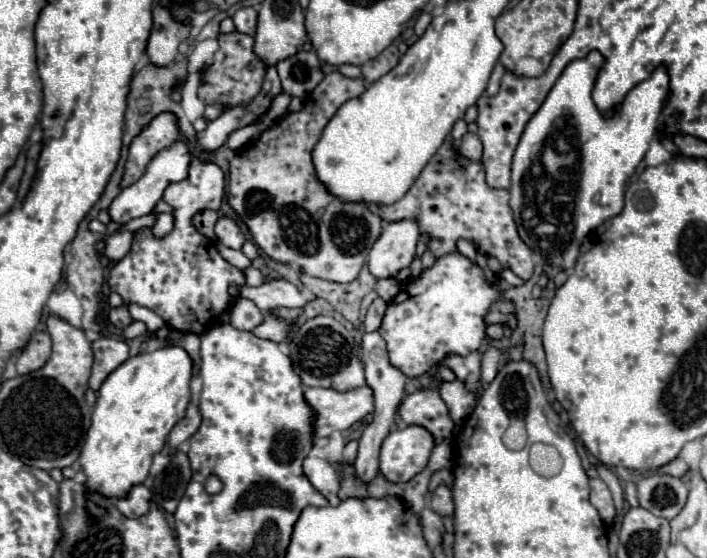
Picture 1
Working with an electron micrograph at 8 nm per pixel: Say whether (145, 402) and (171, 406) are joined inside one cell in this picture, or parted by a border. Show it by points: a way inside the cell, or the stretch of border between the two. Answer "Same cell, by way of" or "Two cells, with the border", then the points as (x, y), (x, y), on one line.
Same cell, by way of (158, 402)

